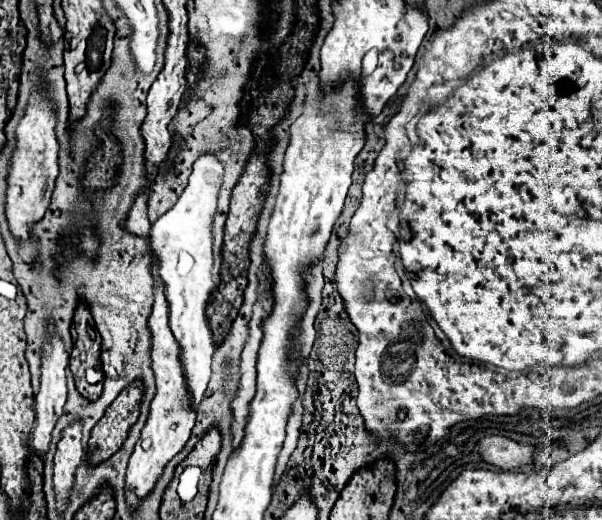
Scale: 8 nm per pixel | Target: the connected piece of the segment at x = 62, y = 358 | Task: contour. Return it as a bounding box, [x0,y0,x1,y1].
[30,324,68,456]

